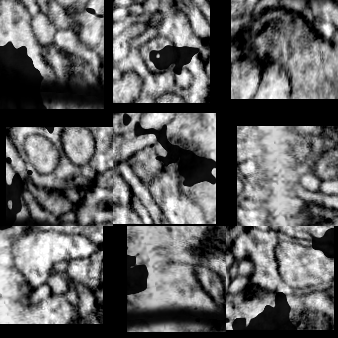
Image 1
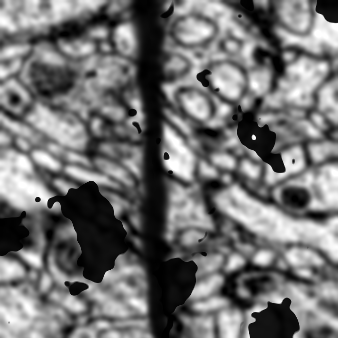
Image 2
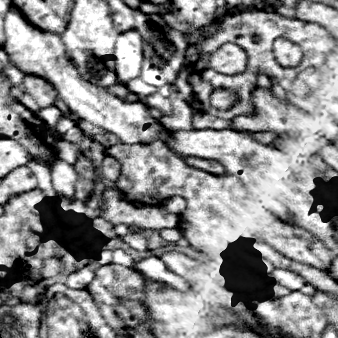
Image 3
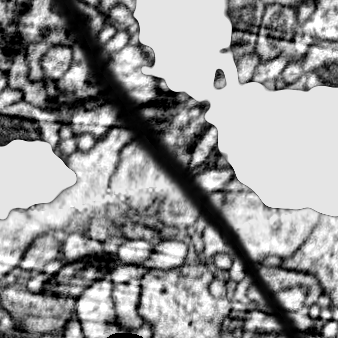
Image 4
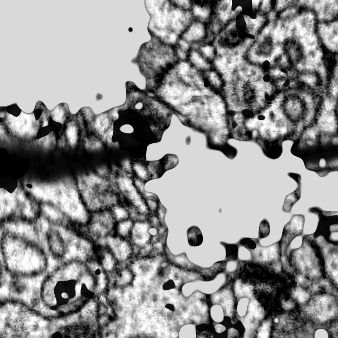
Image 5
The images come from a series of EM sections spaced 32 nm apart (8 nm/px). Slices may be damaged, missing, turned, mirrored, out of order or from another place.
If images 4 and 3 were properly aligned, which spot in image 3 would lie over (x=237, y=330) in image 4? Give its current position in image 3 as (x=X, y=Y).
(x=19, y=298)

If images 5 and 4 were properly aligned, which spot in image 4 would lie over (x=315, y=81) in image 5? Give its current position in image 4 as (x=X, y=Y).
(x=39, y=33)

